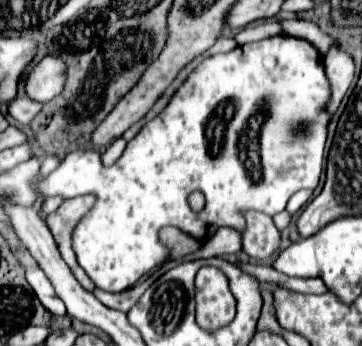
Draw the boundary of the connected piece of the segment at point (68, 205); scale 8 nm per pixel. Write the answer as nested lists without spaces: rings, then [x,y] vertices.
[[[83,195],[78,199],[64,201],[57,209],[57,212],[47,216],[47,226],[57,242],[57,248],[63,256],[63,260],[67,262],[67,266],[71,268],[71,272],[75,274],[75,278],[79,280],[79,284],[87,290],[93,290],[93,282],[87,278],[87,274],[83,272],[83,268],[77,264],[75,260],[75,252],[71,248],[71,236],[75,230],[75,224],[79,224],[81,216],[88,212],[95,203],[93,195]]]

